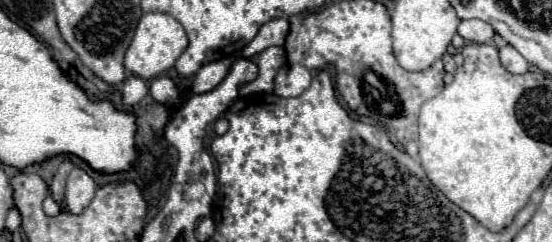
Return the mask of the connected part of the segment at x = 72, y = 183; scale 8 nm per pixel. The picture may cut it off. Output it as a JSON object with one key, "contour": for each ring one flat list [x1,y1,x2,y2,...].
{"contour":[[75,167,69,177,67,177,67,187,65,187,65,197,63,203,57,203,51,195,43,203,43,211,49,217,59,215,61,211,69,213,83,213,83,209,91,203,91,197,95,195,95,183,93,179,79,167]]}

